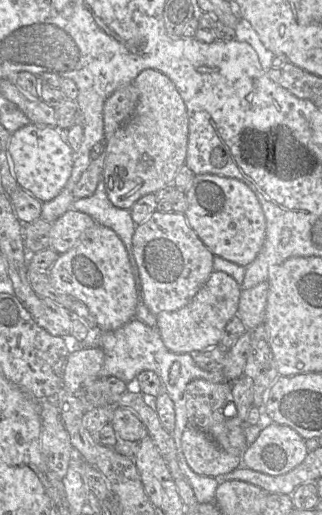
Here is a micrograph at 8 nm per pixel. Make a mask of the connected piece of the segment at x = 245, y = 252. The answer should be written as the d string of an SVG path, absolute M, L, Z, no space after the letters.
M215 174L194 176L187 190L187 209L184 213L189 226L203 244L216 256L246 268L260 252L266 233L266 219L255 193L241 180Z

